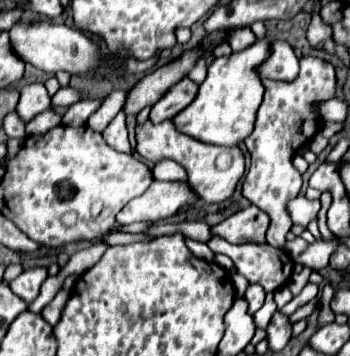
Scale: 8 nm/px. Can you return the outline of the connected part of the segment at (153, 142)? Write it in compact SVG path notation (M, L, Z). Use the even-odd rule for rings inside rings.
M146 121L144 125L138 125L136 127L136 151L148 161L148 163L154 163L162 157L170 157L174 159L178 165L182 165L188 173L188 181L190 181L190 187L200 195L202 201L206 203L222 203L226 199L232 197L232 193L236 191L236 185L238 181L242 179L244 175L244 155L238 147L218 147L218 145L208 145L208 143L202 143L202 141L196 141L184 133L178 133L172 125L172 121L162 121L158 125ZM220 153L228 153L232 155L232 163L230 167L226 169L218 169L216 167L216 157Z

